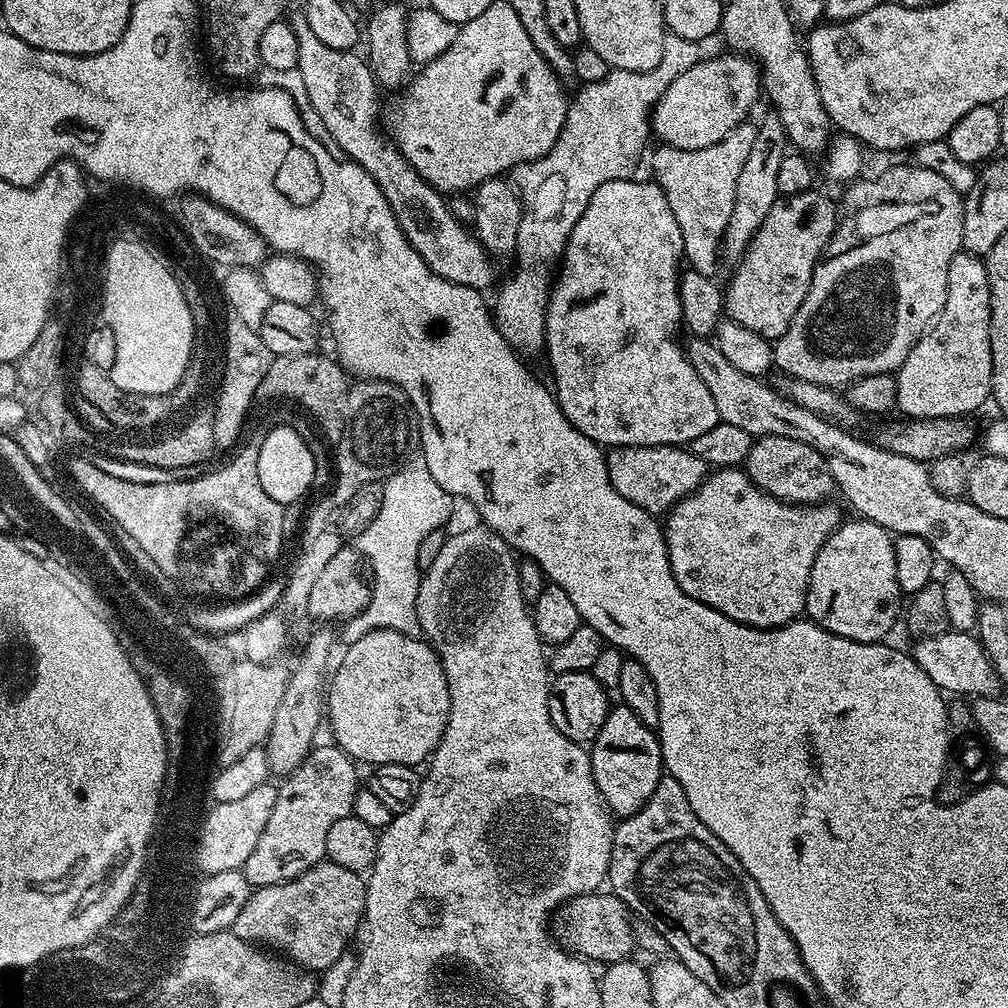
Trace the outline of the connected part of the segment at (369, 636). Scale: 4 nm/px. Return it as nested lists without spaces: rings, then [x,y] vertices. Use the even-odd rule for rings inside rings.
[[[375,628],[343,650],[344,657],[326,688],[326,716],[332,719],[331,739],[336,747],[361,765],[423,765],[440,745],[450,714],[450,694],[440,656],[427,640],[389,628]]]

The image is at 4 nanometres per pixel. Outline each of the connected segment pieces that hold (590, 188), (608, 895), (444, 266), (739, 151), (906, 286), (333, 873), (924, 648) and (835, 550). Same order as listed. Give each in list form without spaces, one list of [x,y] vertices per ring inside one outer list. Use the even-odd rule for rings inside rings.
[[[671,34],[664,37],[662,62],[649,72],[631,72],[630,70],[610,70],[606,78],[593,84],[585,84],[577,96],[571,97],[568,105],[568,117],[562,126],[562,134],[558,134],[558,142],[542,158],[518,165],[514,169],[515,187],[525,207],[522,222],[518,226],[518,242],[516,252],[528,264],[544,264],[561,255],[570,238],[570,230],[574,230],[574,222],[582,218],[582,210],[586,210],[586,202],[590,202],[590,194],[602,186],[602,182],[630,180],[637,175],[636,167],[640,164],[640,155],[644,152],[644,143],[650,140],[650,117],[652,110],[666,94],[666,86],[678,78],[678,74],[686,74],[690,66],[694,66],[702,58],[701,45],[695,40],[678,38]]]
[[[597,890],[576,896],[560,905],[550,920],[550,932],[561,948],[600,966],[617,964],[629,959],[636,948],[632,933],[633,917],[627,904],[623,904],[611,891]]]
[[[303,14],[291,17],[290,23],[298,38],[295,68],[302,74],[309,105],[321,119],[323,131],[329,136],[327,139],[378,182],[382,194],[386,194],[386,202],[390,202],[390,210],[394,210],[394,218],[398,218],[398,226],[402,226],[402,234],[406,234],[410,246],[422,254],[434,274],[462,286],[487,290],[496,276],[492,269],[493,257],[475,235],[450,214],[448,200],[416,173],[382,131],[382,108],[380,112],[380,100],[376,97],[378,85],[367,59],[363,55],[356,56],[355,51],[343,52],[325,46],[314,35],[314,30],[306,26]]]
[[[745,122],[736,127],[722,142],[714,146],[706,146],[702,150],[682,150],[667,146],[657,147],[652,156],[652,172],[655,183],[666,194],[666,202],[670,202],[670,210],[674,210],[674,218],[678,222],[678,230],[682,230],[682,246],[684,260],[691,271],[715,277],[716,267],[722,261],[722,245],[724,231],[730,222],[730,214],[734,210],[734,190],[738,190],[738,174],[742,174],[742,166],[749,156],[754,143],[756,124]]]
[[[909,162],[909,164],[896,164],[893,168],[886,169],[881,176],[874,177],[873,180],[864,179],[857,179],[847,185],[848,193],[844,196],[844,204],[842,200],[842,215],[838,220],[836,235],[829,240],[826,254],[821,256],[819,262],[816,263],[816,269],[810,278],[810,290],[806,298],[802,298],[802,306],[798,306],[798,314],[794,314],[786,334],[782,334],[780,339],[775,341],[772,349],[776,359],[775,367],[781,368],[785,377],[814,382],[833,390],[843,389],[864,376],[873,376],[883,372],[892,374],[900,369],[902,362],[906,362],[912,347],[918,343],[920,337],[928,331],[930,325],[940,315],[948,293],[950,258],[954,258],[954,254],[961,252],[964,247],[962,242],[964,196],[958,190],[954,190],[954,186],[946,182],[946,178],[942,178],[940,174],[934,174],[932,170],[921,168],[915,162]]]
[[[325,858],[298,878],[255,889],[231,930],[250,944],[275,950],[309,972],[321,974],[349,951],[352,935],[361,931],[367,889],[361,873]]]
[[[947,631],[937,636],[921,636],[910,648],[910,655],[918,666],[926,673],[926,678],[934,682],[941,693],[956,692],[960,698],[977,696],[996,696],[1002,681],[997,673],[996,665],[984,645],[970,632]]]
[[[845,519],[839,528],[833,528],[822,550],[818,550],[818,558],[814,558],[814,566],[810,570],[804,606],[807,619],[827,632],[850,638],[854,642],[875,644],[887,637],[884,635],[895,626],[896,619],[902,616],[902,593],[898,586],[898,574],[894,574],[894,536],[869,520],[851,519]]]

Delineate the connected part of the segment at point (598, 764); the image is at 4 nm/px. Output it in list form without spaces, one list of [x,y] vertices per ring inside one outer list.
[[[617,703],[609,707],[606,722],[598,730],[590,745],[594,782],[598,786],[604,805],[613,817],[633,816],[654,794],[664,772],[664,759],[660,753],[660,738],[653,729],[647,728],[626,705]]]

